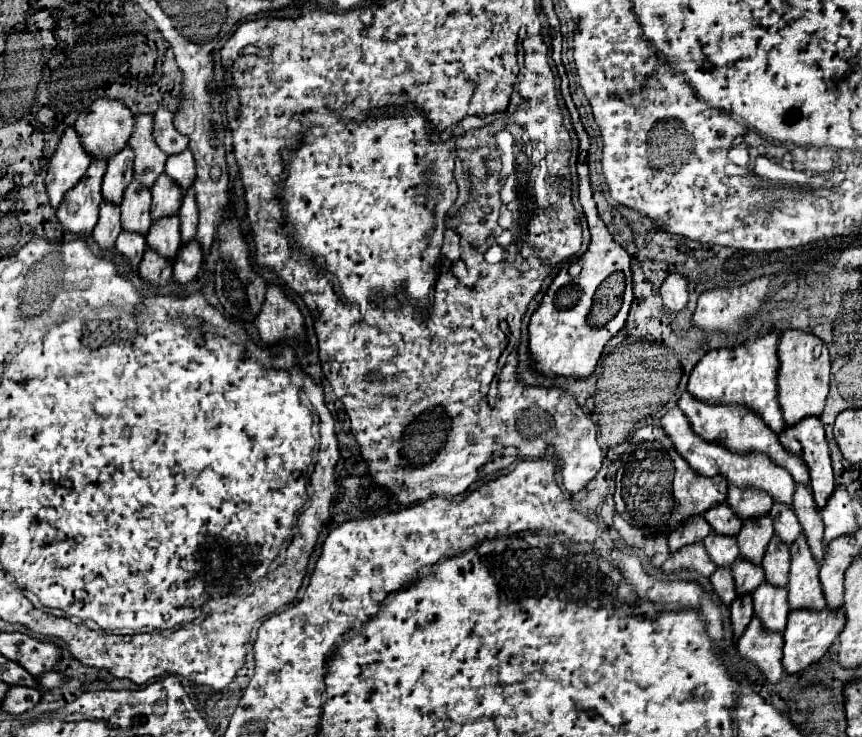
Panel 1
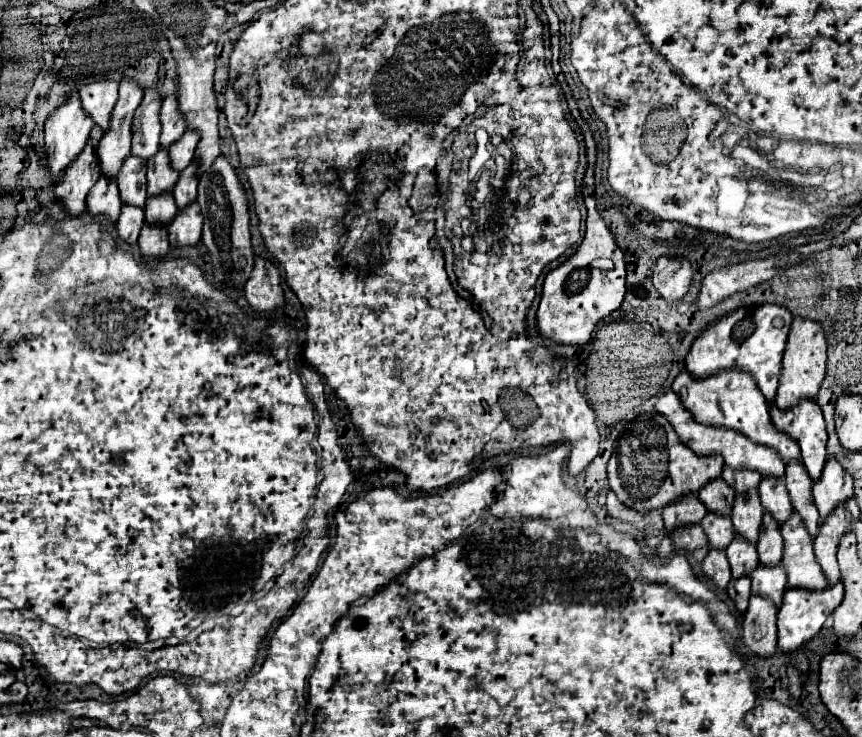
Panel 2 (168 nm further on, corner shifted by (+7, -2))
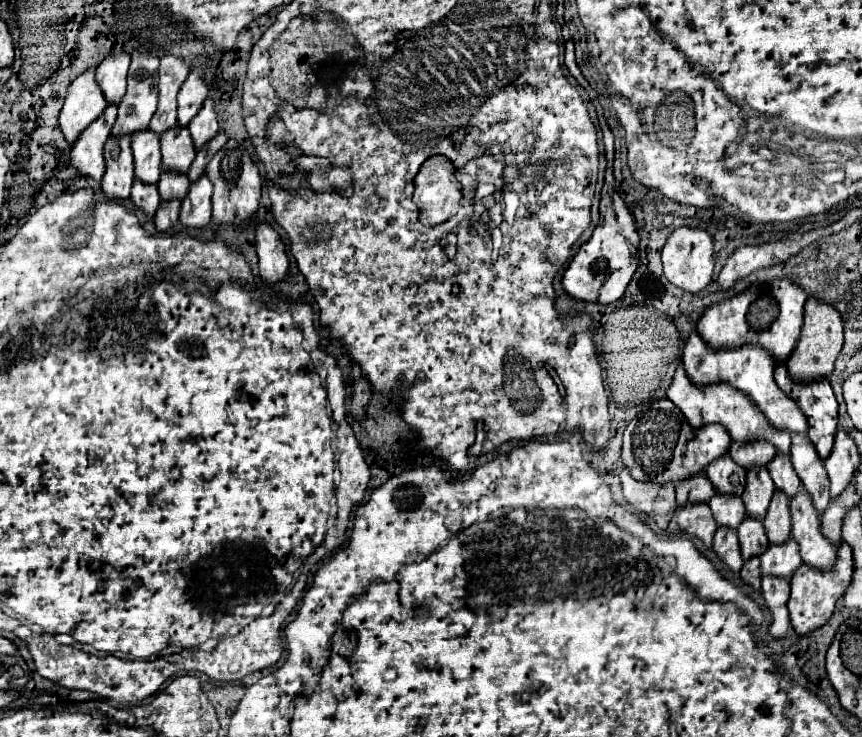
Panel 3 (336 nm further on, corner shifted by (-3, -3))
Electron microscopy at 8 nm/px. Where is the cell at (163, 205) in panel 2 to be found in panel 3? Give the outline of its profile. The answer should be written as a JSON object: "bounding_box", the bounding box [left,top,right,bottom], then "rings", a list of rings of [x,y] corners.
{"bounding_box":[159,171,189,199],"rings":[[[161,171],[161,179],[159,179],[159,193],[161,193],[161,199],[173,199],[173,197],[179,197],[183,199],[183,195],[187,193],[187,187],[189,187],[189,177],[187,173],[181,173],[181,171]]]}

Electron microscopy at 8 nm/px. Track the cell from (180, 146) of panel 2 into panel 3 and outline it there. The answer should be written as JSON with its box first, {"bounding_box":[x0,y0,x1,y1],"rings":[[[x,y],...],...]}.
{"bounding_box":[189,97,219,149],"rings":[[[211,97],[205,99],[199,113],[191,119],[189,131],[191,131],[191,137],[193,137],[197,149],[203,147],[211,137],[217,135],[219,125],[217,125],[217,113],[215,113],[215,105],[213,105]]]}

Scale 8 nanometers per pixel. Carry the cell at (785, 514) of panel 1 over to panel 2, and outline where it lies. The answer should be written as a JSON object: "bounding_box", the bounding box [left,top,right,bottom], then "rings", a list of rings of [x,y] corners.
{"bounding_box":[759,482,793,524],"rings":[[[761,482],[761,486],[759,486],[759,500],[761,500],[763,508],[779,524],[783,524],[793,514],[793,506],[791,506],[789,494],[785,490],[785,482]]]}

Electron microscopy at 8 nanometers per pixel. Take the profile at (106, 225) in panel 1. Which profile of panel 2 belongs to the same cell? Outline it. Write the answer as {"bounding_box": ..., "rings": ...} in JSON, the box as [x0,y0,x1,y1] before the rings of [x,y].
{"bounding_box":[87,176,121,222],"rings":[[[101,176],[97,184],[87,194],[87,210],[93,218],[105,216],[109,222],[117,222],[121,212],[121,200],[117,194],[117,182],[109,182],[109,178]]]}

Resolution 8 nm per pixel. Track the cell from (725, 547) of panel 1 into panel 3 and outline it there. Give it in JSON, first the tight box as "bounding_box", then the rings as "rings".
{"bounding_box":[709,493,745,529],"rings":[[[713,493],[713,497],[709,499],[709,507],[715,515],[717,525],[723,525],[723,527],[737,529],[745,517],[745,505],[737,495]]]}

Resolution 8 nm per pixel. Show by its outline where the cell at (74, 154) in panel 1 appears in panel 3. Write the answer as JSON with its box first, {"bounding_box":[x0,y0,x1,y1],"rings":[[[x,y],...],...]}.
{"bounding_box":[59,67,107,143],"rings":[[[89,67],[67,89],[65,105],[59,115],[65,139],[75,143],[79,133],[103,113],[103,107],[107,107],[107,101],[95,81],[95,67]]]}

